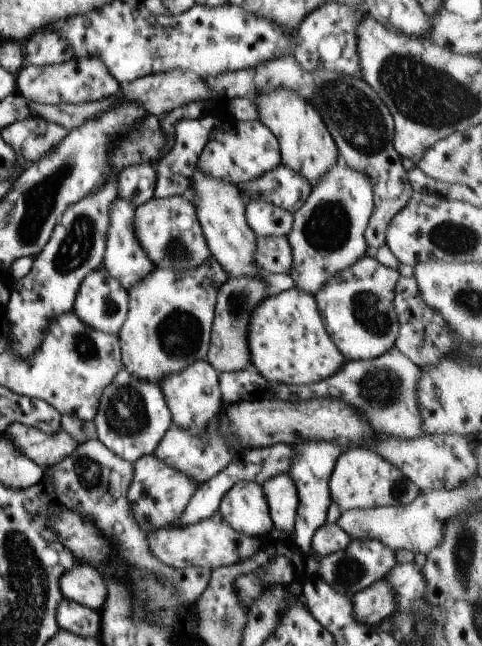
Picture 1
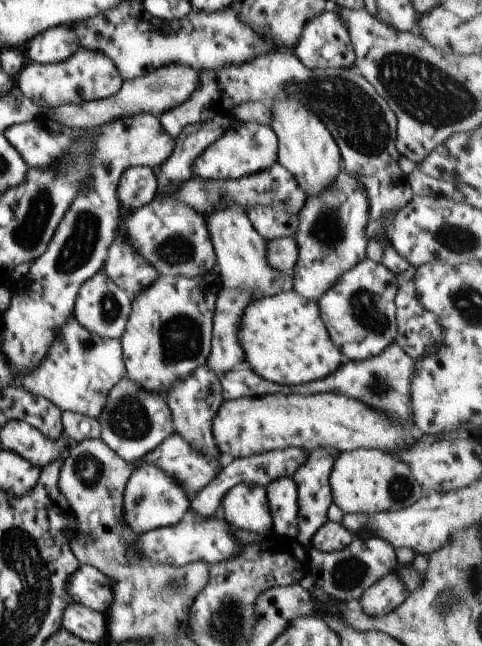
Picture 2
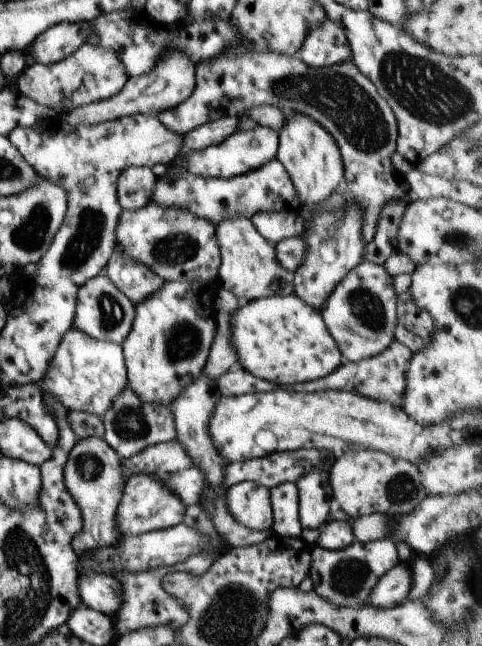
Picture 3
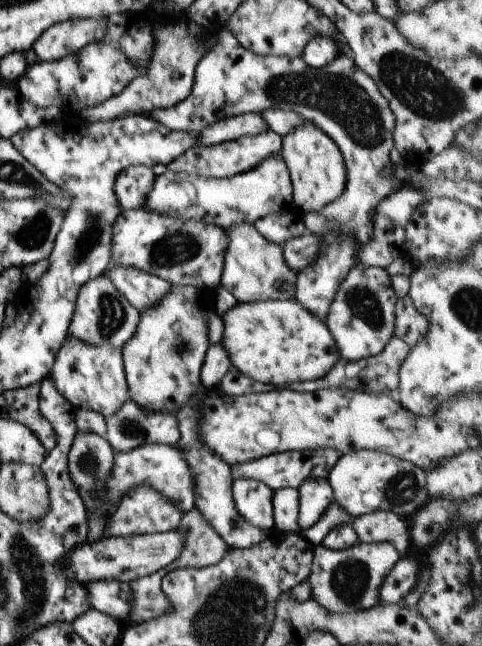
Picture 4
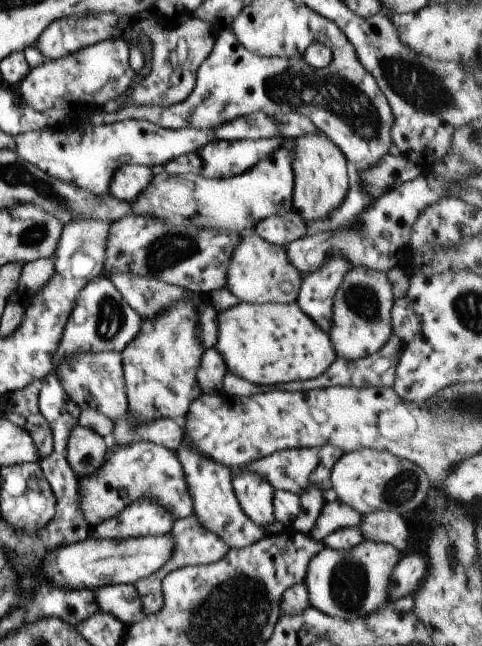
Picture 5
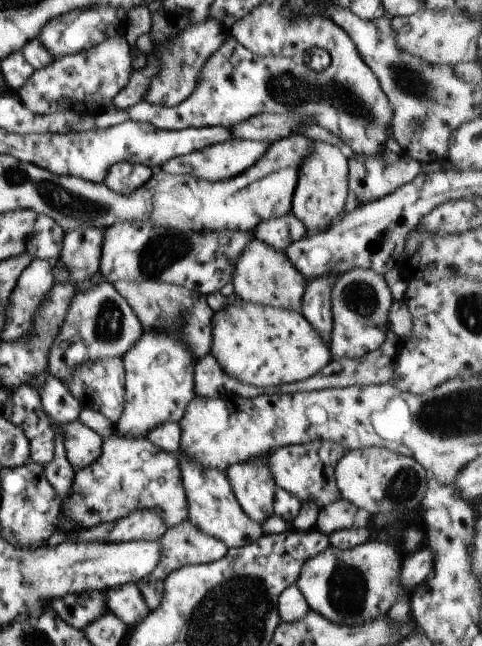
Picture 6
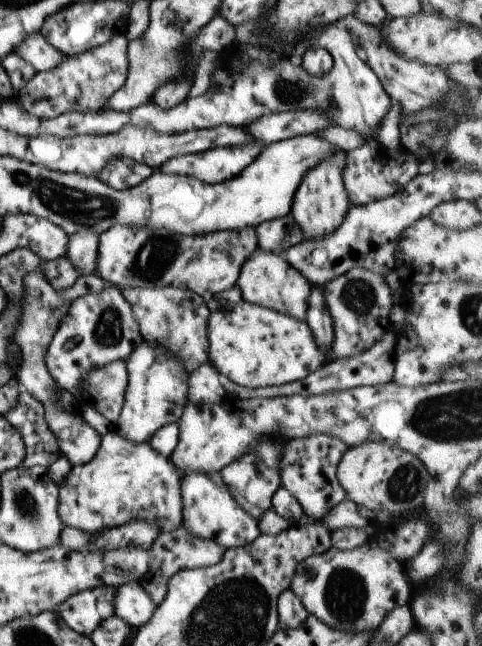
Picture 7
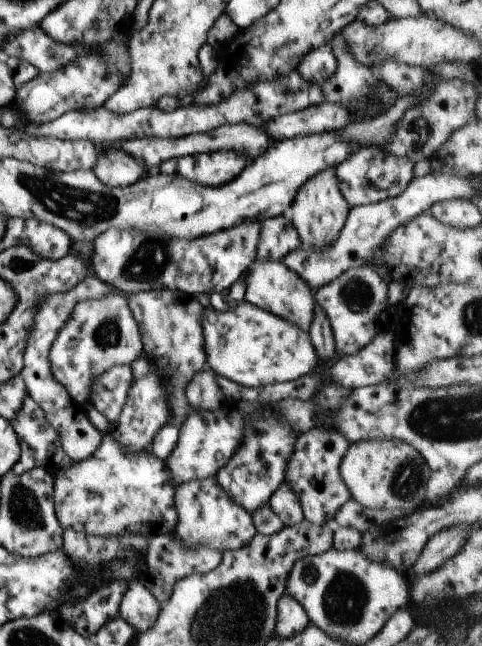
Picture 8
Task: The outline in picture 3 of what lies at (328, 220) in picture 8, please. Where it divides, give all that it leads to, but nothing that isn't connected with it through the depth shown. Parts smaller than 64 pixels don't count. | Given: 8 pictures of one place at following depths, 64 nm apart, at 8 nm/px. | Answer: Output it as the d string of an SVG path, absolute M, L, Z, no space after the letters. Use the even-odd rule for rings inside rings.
M300 112L286 113L286 122L279 130L276 159L286 168L302 206L322 205L324 200L342 188L345 179L339 147L328 130L316 120Z

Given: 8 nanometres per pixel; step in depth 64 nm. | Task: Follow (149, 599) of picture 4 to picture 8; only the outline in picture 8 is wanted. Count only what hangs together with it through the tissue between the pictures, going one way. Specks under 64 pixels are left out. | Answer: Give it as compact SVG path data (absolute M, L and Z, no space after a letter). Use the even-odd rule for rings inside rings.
M173 534L154 535L149 540L147 554L145 556L146 568L140 574L138 580L158 599L165 604L170 598L174 585L190 575L207 575L214 570L222 560L222 553L216 549L187 549L180 545Z

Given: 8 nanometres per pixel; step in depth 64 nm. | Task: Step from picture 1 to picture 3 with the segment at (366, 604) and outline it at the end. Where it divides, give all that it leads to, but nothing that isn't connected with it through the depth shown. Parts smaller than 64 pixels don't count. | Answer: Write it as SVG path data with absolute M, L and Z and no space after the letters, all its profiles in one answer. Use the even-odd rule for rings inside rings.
M400 562L394 566L370 592L368 605L378 610L394 608L403 604L409 596L412 587L411 563Z

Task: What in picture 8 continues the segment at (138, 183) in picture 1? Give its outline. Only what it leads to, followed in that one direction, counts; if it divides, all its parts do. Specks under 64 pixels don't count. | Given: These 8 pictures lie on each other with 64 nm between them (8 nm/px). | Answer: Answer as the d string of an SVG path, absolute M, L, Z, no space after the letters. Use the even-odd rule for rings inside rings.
M108 148L97 156L93 166L100 182L109 187L134 184L149 174L149 168L122 149Z

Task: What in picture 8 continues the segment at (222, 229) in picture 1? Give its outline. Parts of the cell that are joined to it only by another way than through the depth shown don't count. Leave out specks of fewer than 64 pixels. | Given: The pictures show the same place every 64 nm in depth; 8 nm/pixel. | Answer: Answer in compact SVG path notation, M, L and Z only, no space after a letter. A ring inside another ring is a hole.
M256 260L244 274L245 301L257 306L274 316L283 318L292 325L308 330L312 324L315 311L314 291L295 272L292 272L283 261Z

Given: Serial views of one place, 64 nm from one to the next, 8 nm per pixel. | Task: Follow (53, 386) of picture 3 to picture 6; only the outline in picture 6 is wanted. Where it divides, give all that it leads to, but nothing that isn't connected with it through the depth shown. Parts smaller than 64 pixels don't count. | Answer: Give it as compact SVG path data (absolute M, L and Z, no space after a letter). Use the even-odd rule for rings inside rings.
M120 357L88 361L77 367L73 378L66 384L69 391L79 400L81 408L88 407L102 412L109 421L116 424L125 405L125 368Z

